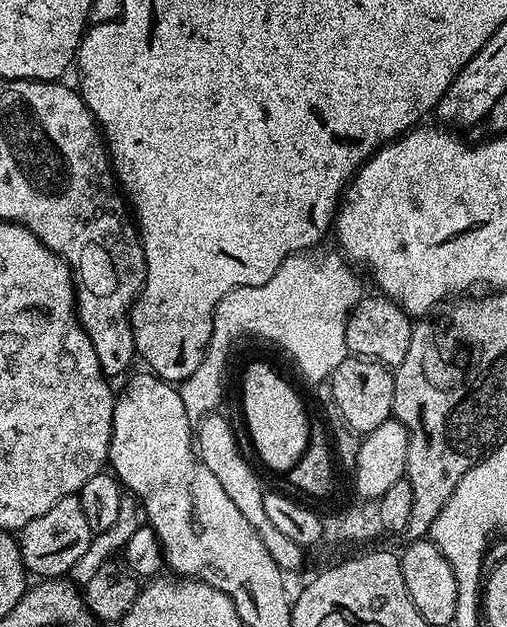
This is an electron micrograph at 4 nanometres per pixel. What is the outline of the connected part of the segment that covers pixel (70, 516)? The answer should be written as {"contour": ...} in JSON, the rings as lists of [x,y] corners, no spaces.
{"contour":[[[77,494],[63,496],[43,516],[35,516],[19,532],[21,559],[30,575],[38,574],[41,580],[59,578],[70,573],[72,566],[79,559],[87,546],[91,544],[94,532],[87,525],[87,516],[83,513],[83,504]]]}

